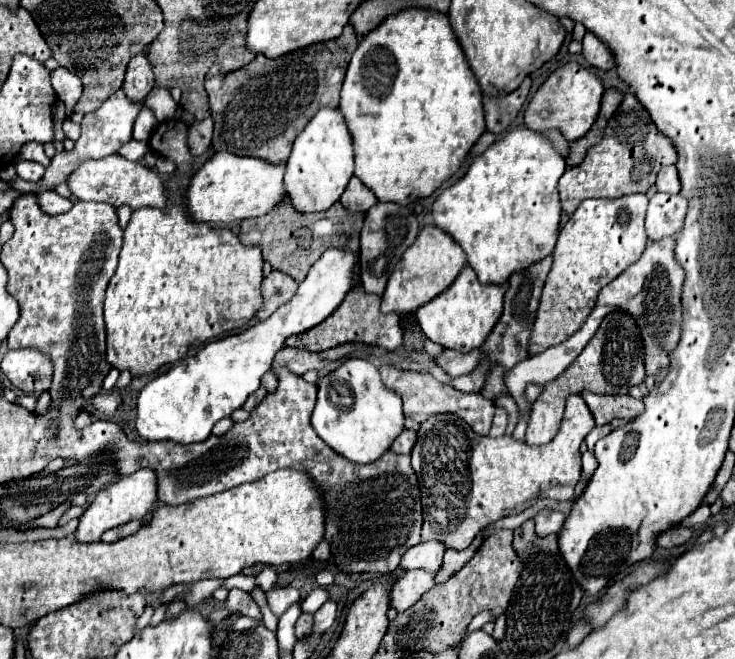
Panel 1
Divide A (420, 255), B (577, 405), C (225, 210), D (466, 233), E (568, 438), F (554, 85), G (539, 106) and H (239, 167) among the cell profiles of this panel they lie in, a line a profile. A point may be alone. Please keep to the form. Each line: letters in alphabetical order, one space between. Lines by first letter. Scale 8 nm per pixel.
A
B E
C H
D
F G

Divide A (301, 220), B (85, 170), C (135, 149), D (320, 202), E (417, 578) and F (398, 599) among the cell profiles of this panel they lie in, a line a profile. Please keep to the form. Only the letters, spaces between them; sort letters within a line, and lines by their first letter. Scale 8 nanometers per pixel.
A
B
C
D
E F

